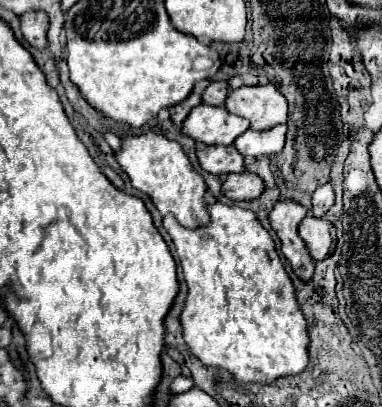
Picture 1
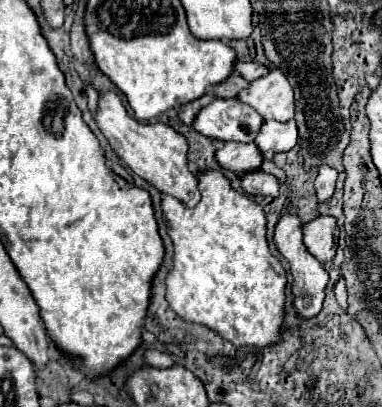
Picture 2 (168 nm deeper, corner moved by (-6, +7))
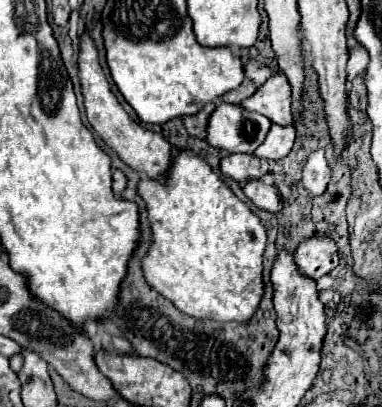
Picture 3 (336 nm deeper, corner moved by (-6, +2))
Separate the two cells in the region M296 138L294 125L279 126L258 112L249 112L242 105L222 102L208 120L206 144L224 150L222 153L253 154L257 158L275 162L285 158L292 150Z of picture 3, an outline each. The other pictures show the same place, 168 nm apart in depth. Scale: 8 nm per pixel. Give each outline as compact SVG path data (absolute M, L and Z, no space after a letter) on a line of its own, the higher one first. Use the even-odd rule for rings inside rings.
M222 102L215 108L208 120L206 144L210 142L214 148L224 150L222 153L253 154L265 140L273 122L258 112L249 112L242 105Z
M273 123L265 140L254 150L253 155L271 163L281 160L292 150L295 138L296 129L294 125L279 126L279 124Z

